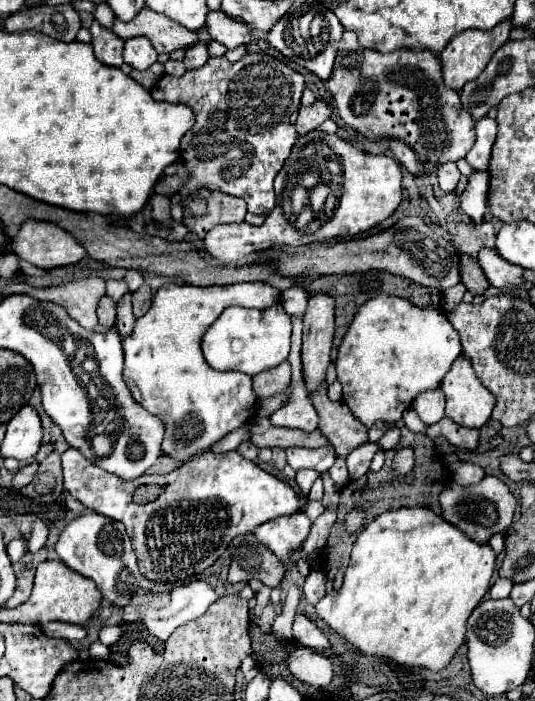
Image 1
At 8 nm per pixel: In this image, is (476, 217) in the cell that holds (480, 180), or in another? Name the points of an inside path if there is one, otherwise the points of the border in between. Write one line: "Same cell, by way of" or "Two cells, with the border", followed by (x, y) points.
Same cell, by way of (474, 199)

